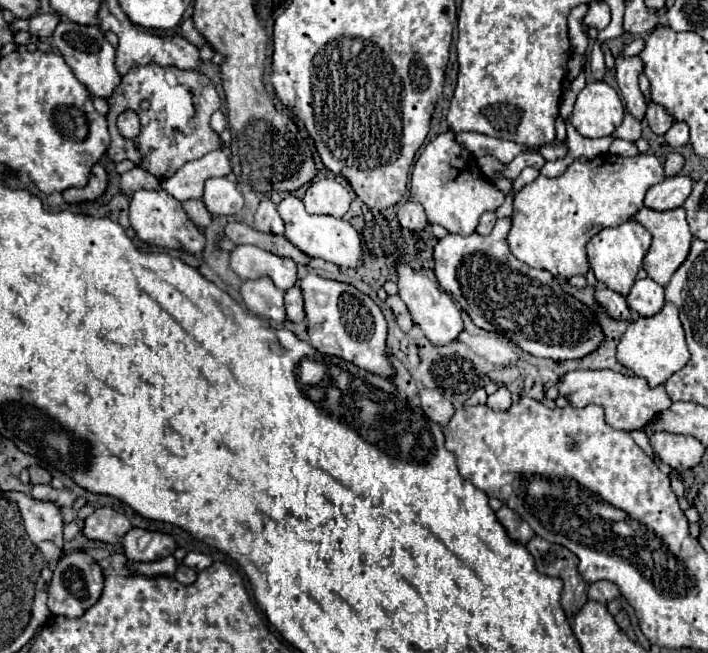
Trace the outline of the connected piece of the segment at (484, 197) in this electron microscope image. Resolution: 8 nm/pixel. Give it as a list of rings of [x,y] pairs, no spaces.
[[[446,132],[434,138],[416,160],[412,170],[412,200],[424,206],[430,222],[444,226],[450,234],[468,236],[476,230],[478,218],[484,212],[496,212],[502,206],[504,194],[486,180],[476,166],[476,158],[454,140],[454,132]]]

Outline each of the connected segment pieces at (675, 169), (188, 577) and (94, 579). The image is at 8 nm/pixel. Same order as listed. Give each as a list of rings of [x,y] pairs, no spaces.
[[[668,154],[664,162],[664,174],[666,176],[678,176],[684,166],[684,158],[680,154]]]
[[[180,564],[178,572],[176,572],[176,580],[178,580],[180,584],[184,584],[184,586],[190,586],[192,582],[196,582],[196,572],[194,572],[192,568]]]
[[[70,552],[60,558],[54,576],[48,586],[48,608],[54,616],[68,616],[80,618],[88,608],[92,608],[104,590],[104,576],[102,568],[84,552]]]

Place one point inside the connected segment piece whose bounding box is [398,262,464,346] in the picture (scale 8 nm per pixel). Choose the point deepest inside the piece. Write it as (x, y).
(432, 309)

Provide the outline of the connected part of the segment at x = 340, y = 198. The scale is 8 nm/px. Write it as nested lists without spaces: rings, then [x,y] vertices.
[[[324,178],[308,186],[302,202],[310,214],[328,214],[342,218],[348,212],[352,198],[338,180]]]

